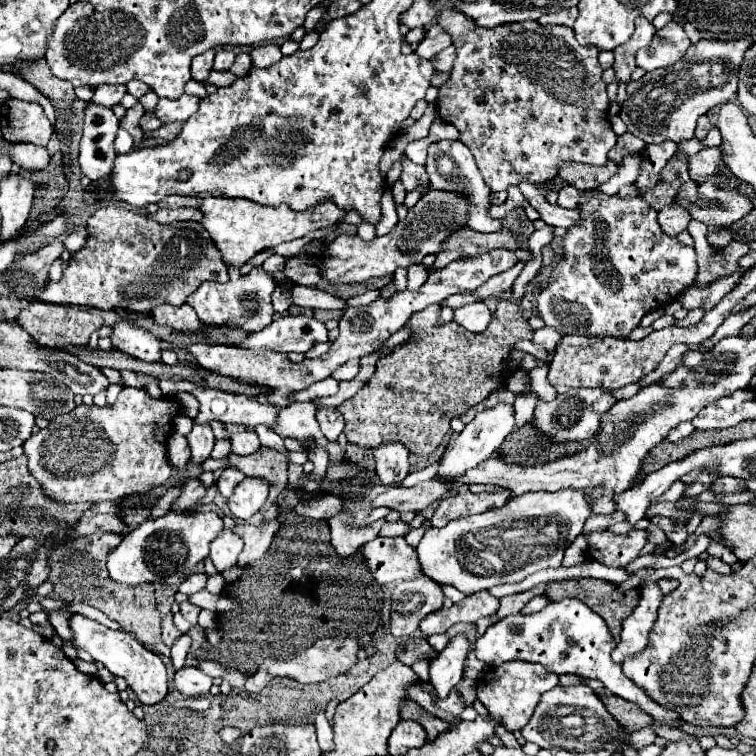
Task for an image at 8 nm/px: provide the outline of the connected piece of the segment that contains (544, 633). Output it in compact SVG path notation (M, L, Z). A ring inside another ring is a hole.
M562 599L556 603L548 603L542 611L534 615L520 615L520 613L508 615L506 619L488 627L488 631L476 641L476 655L480 661L484 661L490 667L520 659L520 661L540 663L556 675L574 673L580 677L598 679L606 685L610 693L636 703L654 721L662 721L666 725L674 725L676 721L682 721L680 713L658 705L652 697L648 697L638 685L634 685L634 681L630 681L622 673L620 665L614 665L614 661L610 659L610 653L614 647L616 643L612 641L610 631L606 629L606 623L602 621L602 617L598 617L582 601Z

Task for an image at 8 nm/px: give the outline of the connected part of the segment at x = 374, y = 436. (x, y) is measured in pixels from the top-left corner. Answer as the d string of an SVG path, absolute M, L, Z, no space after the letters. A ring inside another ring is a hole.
M510 299L498 301L494 319L484 333L470 333L452 321L442 327L436 327L438 315L440 315L440 305L430 305L428 309L414 313L414 317L408 321L408 327L414 329L412 339L416 341L406 343L398 347L394 353L382 357L378 361L376 373L364 383L364 387L354 397L350 397L348 401L336 407L336 411L342 413L344 417L346 423L344 435L350 443L364 449L376 449L382 443L398 441L414 455L424 455L424 457L432 455L444 443L444 437L450 431L450 421L454 417L460 417L464 411L482 403L500 387L506 387L510 371L504 367L504 361L510 357L510 351L518 341L532 339L532 329L528 325L528 319L524 319L520 305Z

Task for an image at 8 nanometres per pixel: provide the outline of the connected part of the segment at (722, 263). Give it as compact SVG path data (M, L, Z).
M690 221L688 223L688 233L694 239L696 245L696 255L698 255L698 275L694 285L698 287L706 287L712 281L730 275L732 271L738 269L738 259L748 253L748 243L742 241L732 241L724 251L716 253L716 249L708 243L706 235L708 235L708 227L700 221Z

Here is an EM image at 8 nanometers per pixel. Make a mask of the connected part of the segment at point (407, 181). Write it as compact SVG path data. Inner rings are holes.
M408 157L404 159L404 171L402 171L402 185L406 189L406 193L418 189L418 187L426 187L428 191L428 173L424 167L412 163Z

